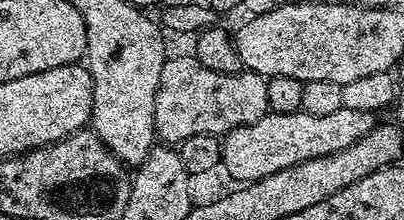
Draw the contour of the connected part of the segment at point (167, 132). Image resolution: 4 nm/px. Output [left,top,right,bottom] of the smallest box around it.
[154,56,269,144]

